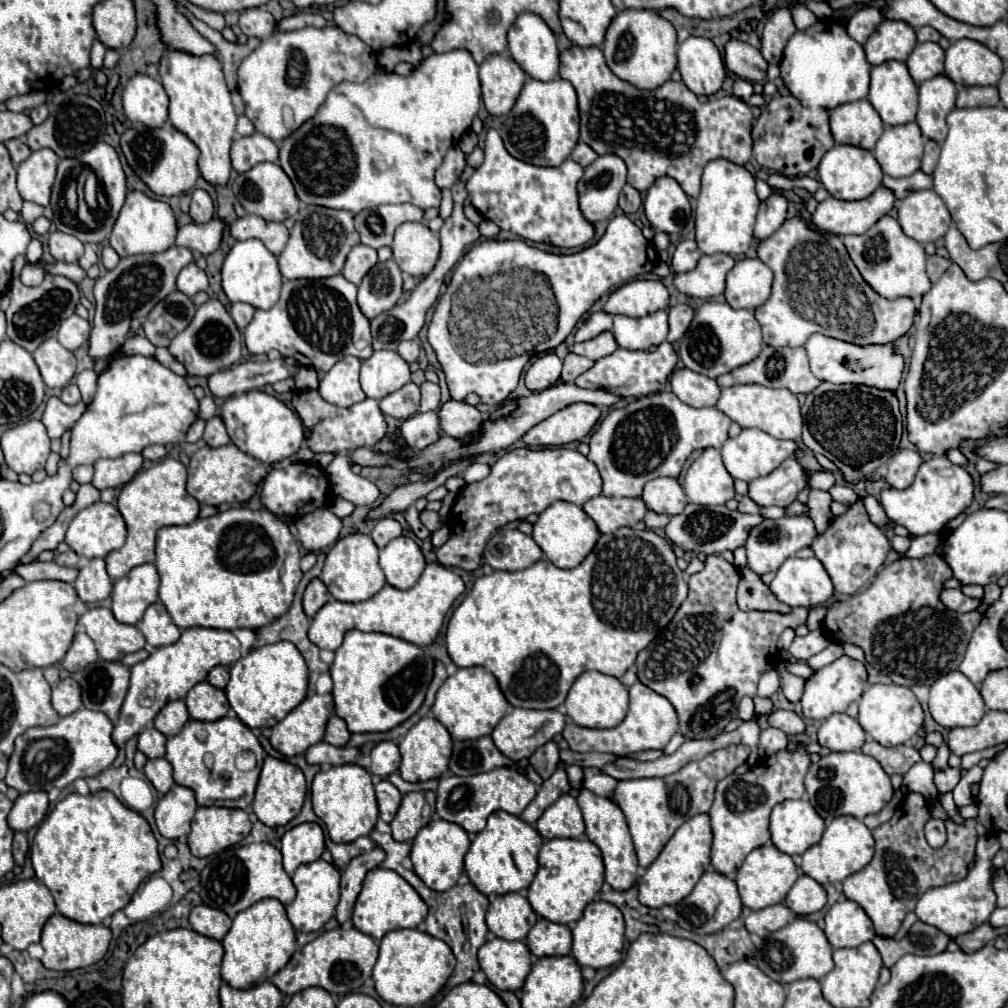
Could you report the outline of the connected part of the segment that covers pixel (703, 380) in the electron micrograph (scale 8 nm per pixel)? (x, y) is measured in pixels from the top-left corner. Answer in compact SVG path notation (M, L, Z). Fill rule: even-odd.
M684 369L672 373L670 385L672 391L692 407L714 407L720 397L720 387L714 379Z

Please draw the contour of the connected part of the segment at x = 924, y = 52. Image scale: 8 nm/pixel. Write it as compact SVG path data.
M918 43L906 65L916 83L932 79L944 71L944 49L938 43Z

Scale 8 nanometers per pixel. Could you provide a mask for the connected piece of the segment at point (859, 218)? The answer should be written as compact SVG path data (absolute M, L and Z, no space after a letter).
M884 185L860 201L840 201L828 197L818 205L816 213L812 215L812 223L820 231L830 231L836 235L860 235L880 217L884 217L894 207L894 201L894 193Z

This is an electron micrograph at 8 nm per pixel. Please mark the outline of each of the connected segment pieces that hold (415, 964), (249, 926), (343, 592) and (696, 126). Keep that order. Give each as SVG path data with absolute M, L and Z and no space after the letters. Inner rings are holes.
M398 929L382 937L380 955L372 971L378 995L390 1005L416 1007L430 1001L448 981L456 965L452 949L442 941L418 929Z
M262 899L252 907L240 911L228 935L222 939L222 979L236 989L250 989L274 977L296 951L296 931L286 917L286 909L278 899Z
M350 533L340 537L326 555L320 579L324 581L332 597L338 601L354 603L366 601L368 597L376 595L386 585L386 577L378 565L378 547L372 541L372 537L364 533Z
M578 47L560 53L560 77L570 81L578 93L580 103L580 139L588 143L598 155L614 153L628 167L628 185L638 191L648 191L658 177L672 177L680 183L686 195L698 197L702 169L712 159L728 159L736 165L748 163L752 157L752 111L750 105L738 97L718 97L712 101L700 101L684 83L666 81L658 89L636 89L634 85L616 77L598 47Z

